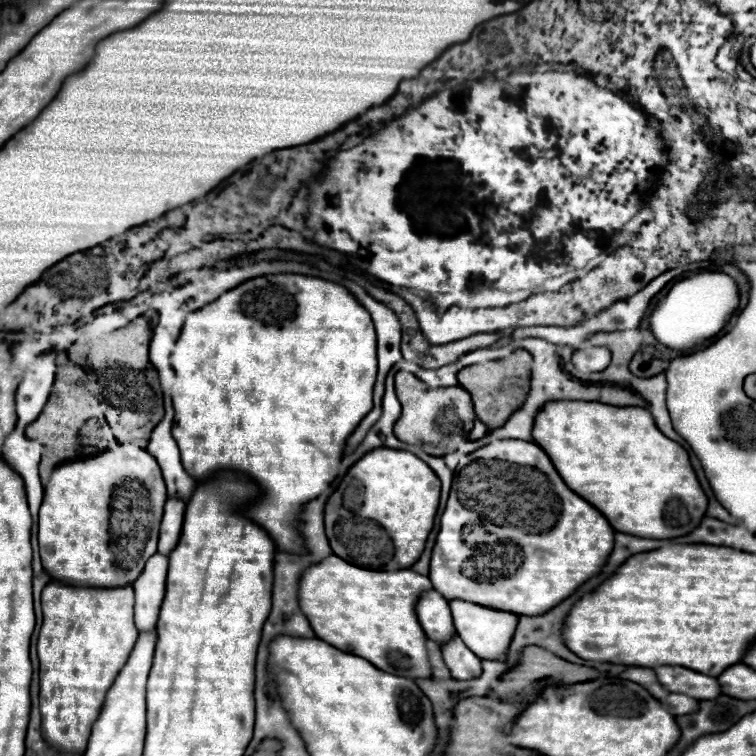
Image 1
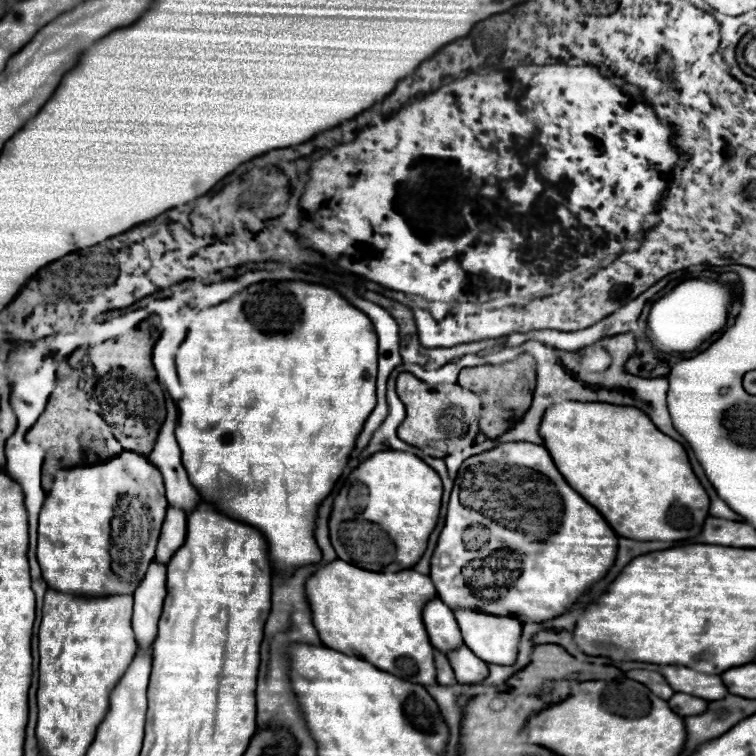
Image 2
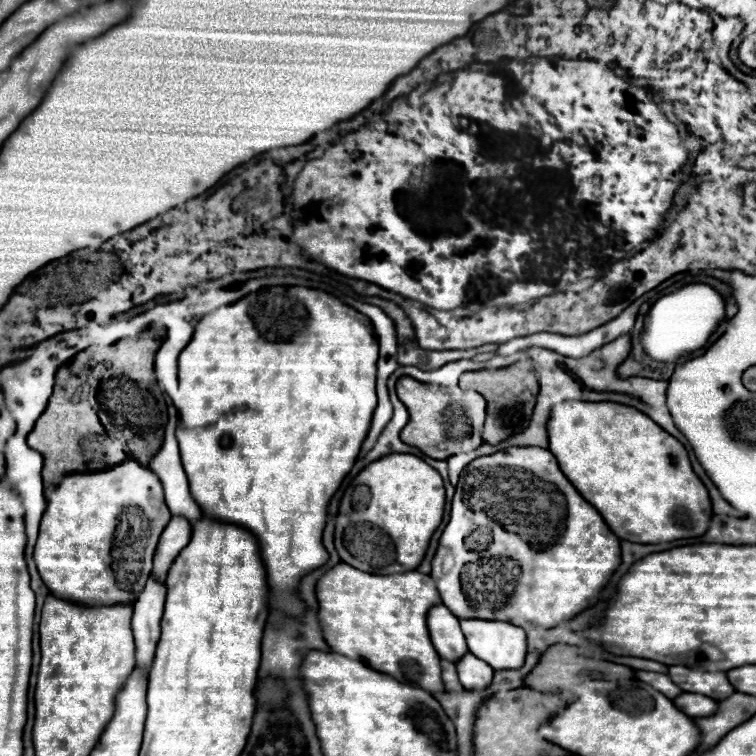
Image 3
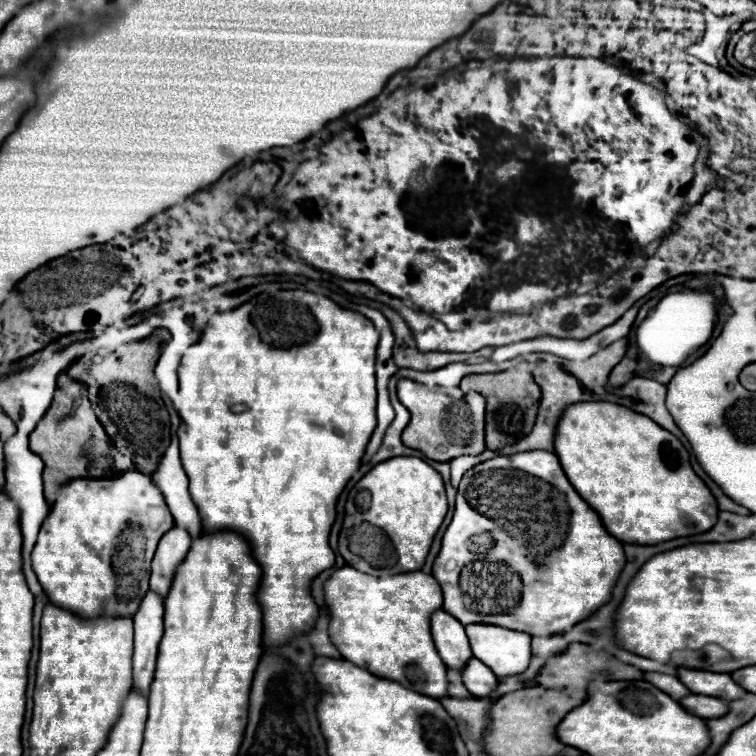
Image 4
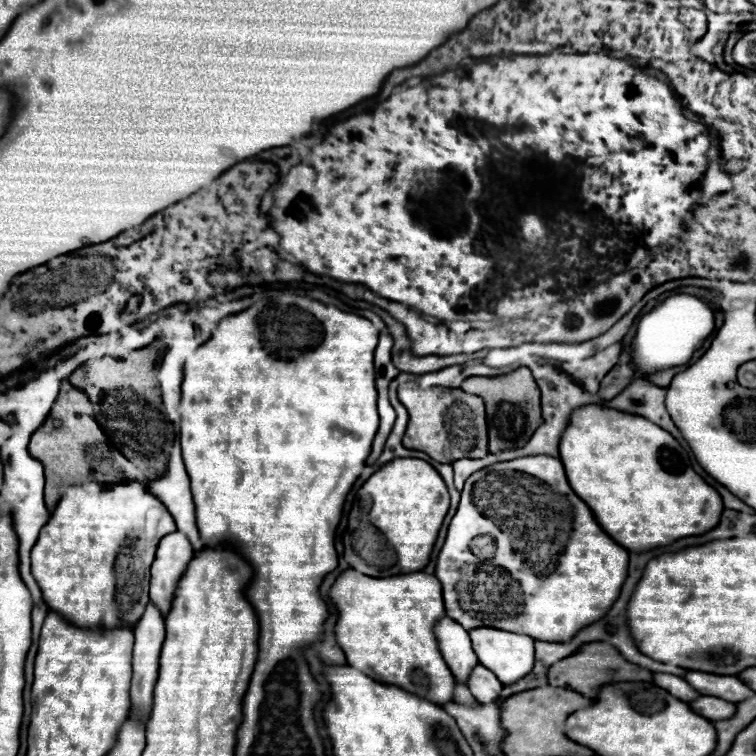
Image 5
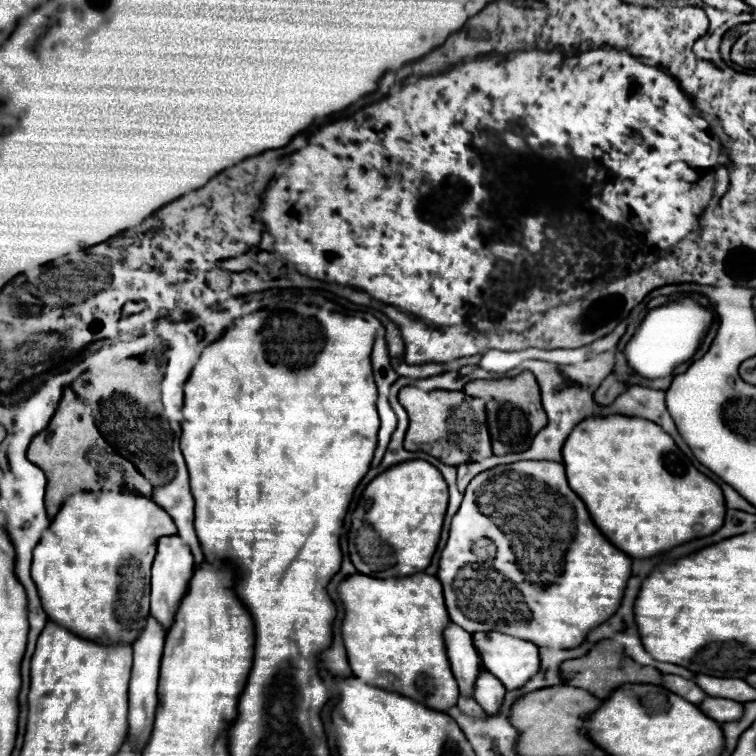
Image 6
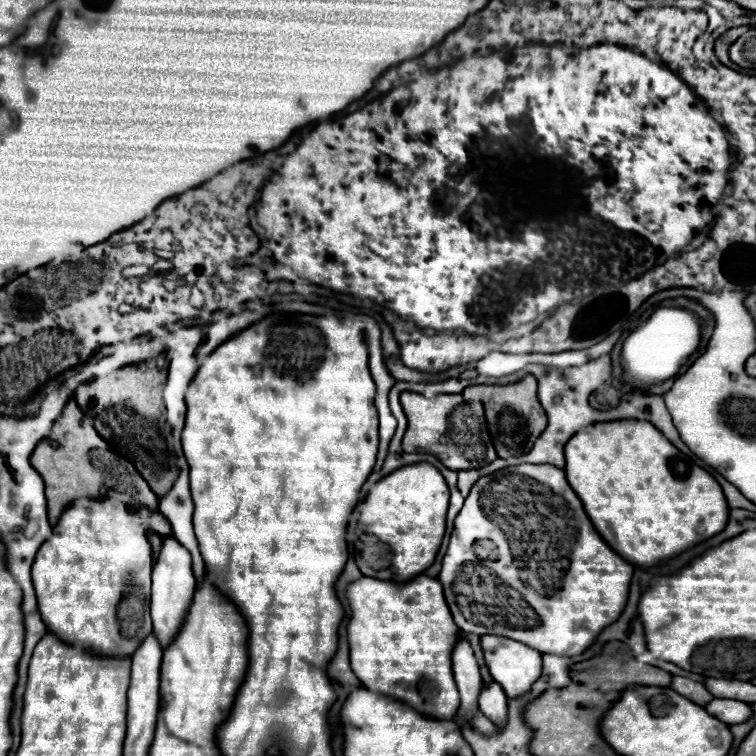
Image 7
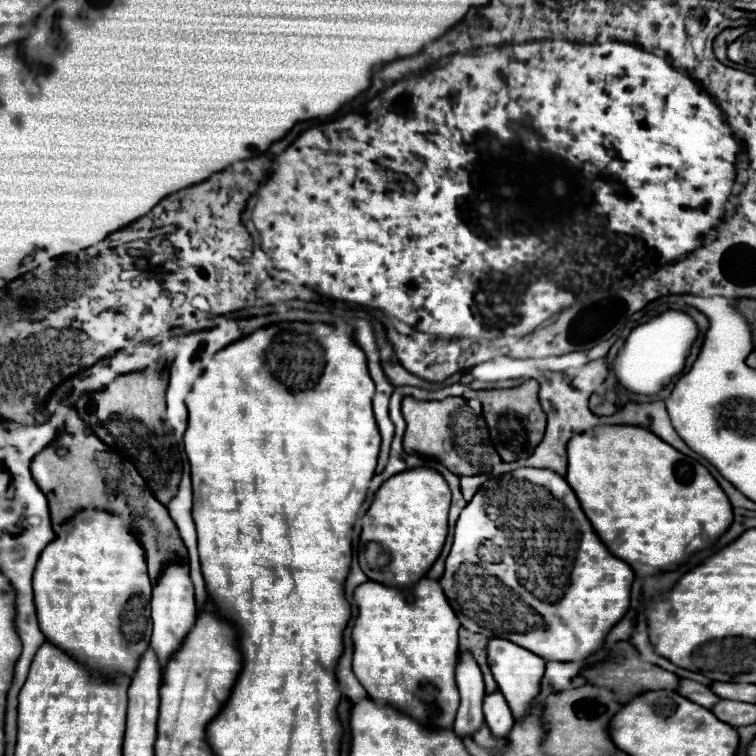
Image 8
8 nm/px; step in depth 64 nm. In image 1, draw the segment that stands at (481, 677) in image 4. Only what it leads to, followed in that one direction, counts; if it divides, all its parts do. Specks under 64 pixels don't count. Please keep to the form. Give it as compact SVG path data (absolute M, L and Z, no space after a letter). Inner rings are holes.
M458 636L440 644L440 650L452 678L476 678L476 674L480 674L480 658L472 654Z

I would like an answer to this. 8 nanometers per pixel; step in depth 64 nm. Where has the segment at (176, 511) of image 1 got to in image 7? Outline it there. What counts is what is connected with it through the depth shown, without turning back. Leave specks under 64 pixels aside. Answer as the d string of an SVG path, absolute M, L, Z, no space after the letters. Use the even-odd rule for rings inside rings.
M166 536L162 540L160 554L156 558L154 570L152 570L152 622L154 632L162 644L162 648L168 646L168 642L176 636L178 626L184 622L184 610L190 606L190 598L196 588L196 578L192 574L192 558L190 552L172 536Z

